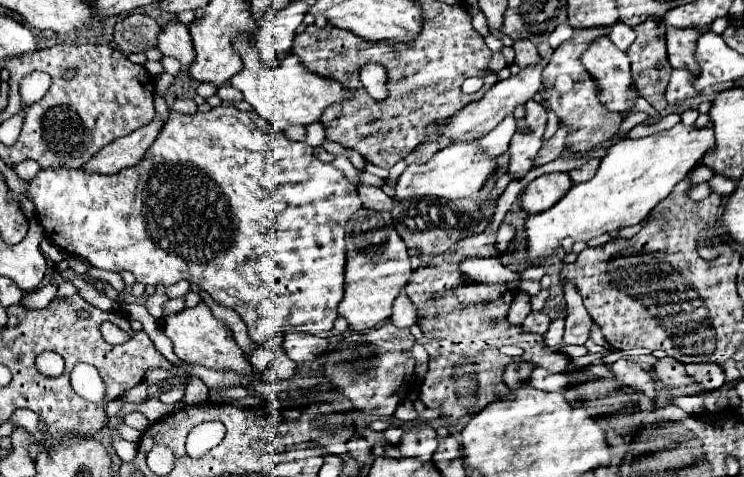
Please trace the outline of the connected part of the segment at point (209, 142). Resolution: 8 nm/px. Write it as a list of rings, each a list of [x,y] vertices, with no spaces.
[[[215,107],[209,113],[193,113],[183,115],[177,111],[169,111],[163,127],[147,149],[145,157],[115,175],[87,175],[83,169],[41,169],[35,179],[29,181],[27,197],[35,203],[39,213],[39,221],[45,229],[47,239],[59,245],[63,251],[77,255],[91,263],[93,267],[123,273],[131,271],[139,283],[143,285],[173,285],[181,279],[199,285],[207,291],[217,303],[231,307],[239,313],[239,317],[247,325],[247,333],[255,343],[265,343],[277,333],[309,333],[321,335],[333,329],[333,321],[337,319],[337,307],[344,294],[344,271],[346,264],[345,223],[347,219],[361,207],[357,197],[357,187],[331,163],[323,163],[313,155],[313,147],[305,141],[291,141],[283,133],[273,131],[271,125],[261,119],[257,113],[243,113],[237,107]]]

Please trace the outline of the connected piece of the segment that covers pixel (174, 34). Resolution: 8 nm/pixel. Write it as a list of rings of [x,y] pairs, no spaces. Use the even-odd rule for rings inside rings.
[[[167,19],[165,27],[161,27],[161,33],[157,35],[157,49],[163,55],[179,59],[181,65],[185,65],[185,67],[195,57],[189,29],[187,29],[187,25],[183,25],[177,19]]]

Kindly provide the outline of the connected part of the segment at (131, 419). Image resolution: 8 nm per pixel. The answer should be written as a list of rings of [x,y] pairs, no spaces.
[[[133,411],[133,413],[129,413],[129,415],[125,415],[125,425],[129,425],[129,427],[135,427],[137,431],[141,431],[141,433],[145,433],[145,429],[151,425],[149,421],[147,421],[147,417],[143,415],[143,413],[139,413],[139,411]]]

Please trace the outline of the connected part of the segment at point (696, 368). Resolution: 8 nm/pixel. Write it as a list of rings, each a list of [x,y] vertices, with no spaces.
[[[687,363],[685,369],[689,375],[697,377],[695,381],[703,385],[705,391],[717,389],[725,383],[725,371],[717,363]]]

